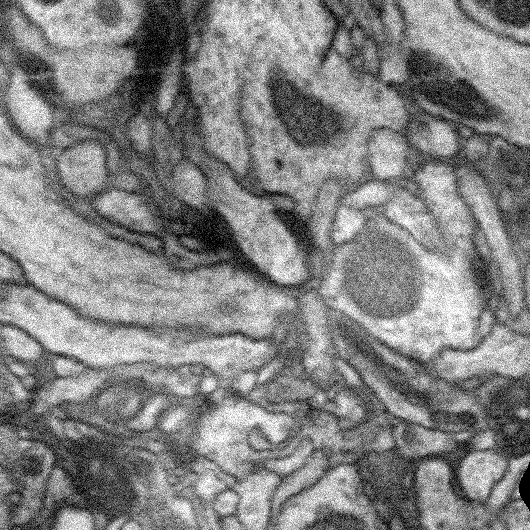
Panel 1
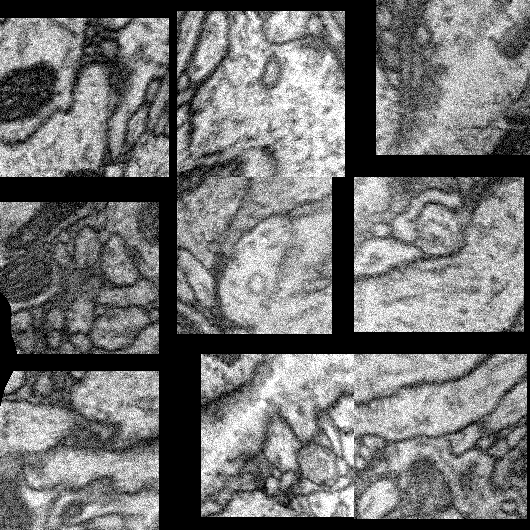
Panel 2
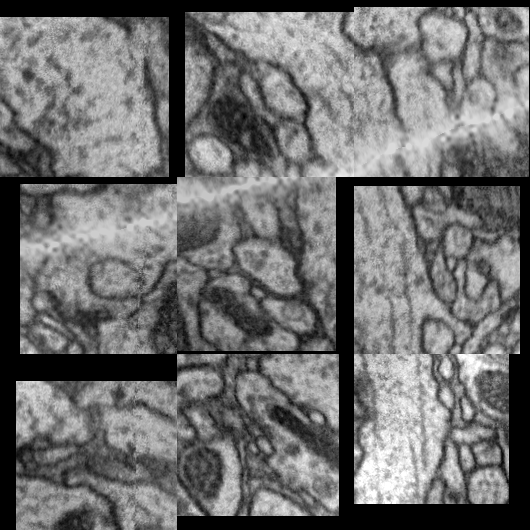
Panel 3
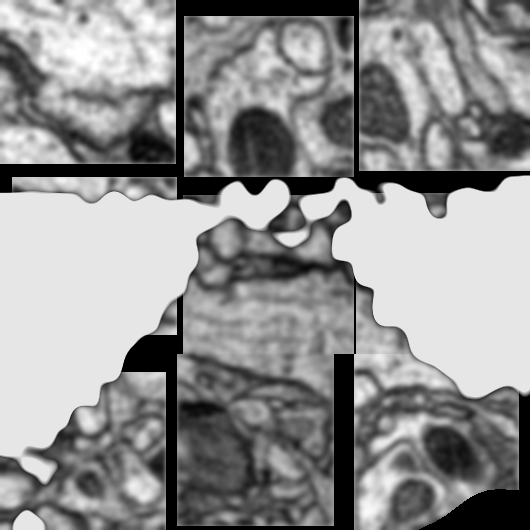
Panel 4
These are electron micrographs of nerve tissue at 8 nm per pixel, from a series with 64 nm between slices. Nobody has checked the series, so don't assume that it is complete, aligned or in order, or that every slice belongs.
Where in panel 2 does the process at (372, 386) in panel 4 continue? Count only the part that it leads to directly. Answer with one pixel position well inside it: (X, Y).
(281, 452)

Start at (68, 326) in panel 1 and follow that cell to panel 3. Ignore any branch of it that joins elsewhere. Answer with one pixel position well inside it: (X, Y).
(422, 102)

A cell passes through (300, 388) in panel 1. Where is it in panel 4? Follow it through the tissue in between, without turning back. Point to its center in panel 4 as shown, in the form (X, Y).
(281, 391)

